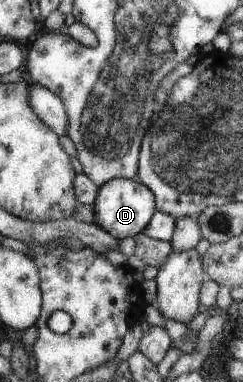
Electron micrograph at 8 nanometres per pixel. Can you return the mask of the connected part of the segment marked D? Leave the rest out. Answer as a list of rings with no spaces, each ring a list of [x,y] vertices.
[[[113,178],[98,187],[93,203],[93,223],[117,240],[136,236],[156,212],[155,194],[135,179]]]

